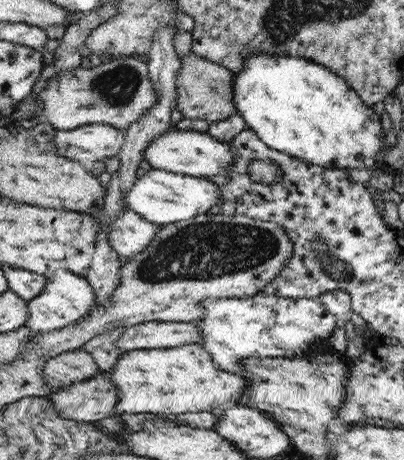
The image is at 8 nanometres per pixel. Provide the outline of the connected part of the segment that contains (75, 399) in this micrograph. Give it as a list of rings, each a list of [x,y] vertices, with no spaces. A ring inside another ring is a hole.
[[[98,373],[94,377],[72,383],[69,387],[57,388],[48,396],[55,413],[63,416],[64,419],[74,419],[76,421],[96,422],[114,415],[117,392],[110,379],[104,373]]]

